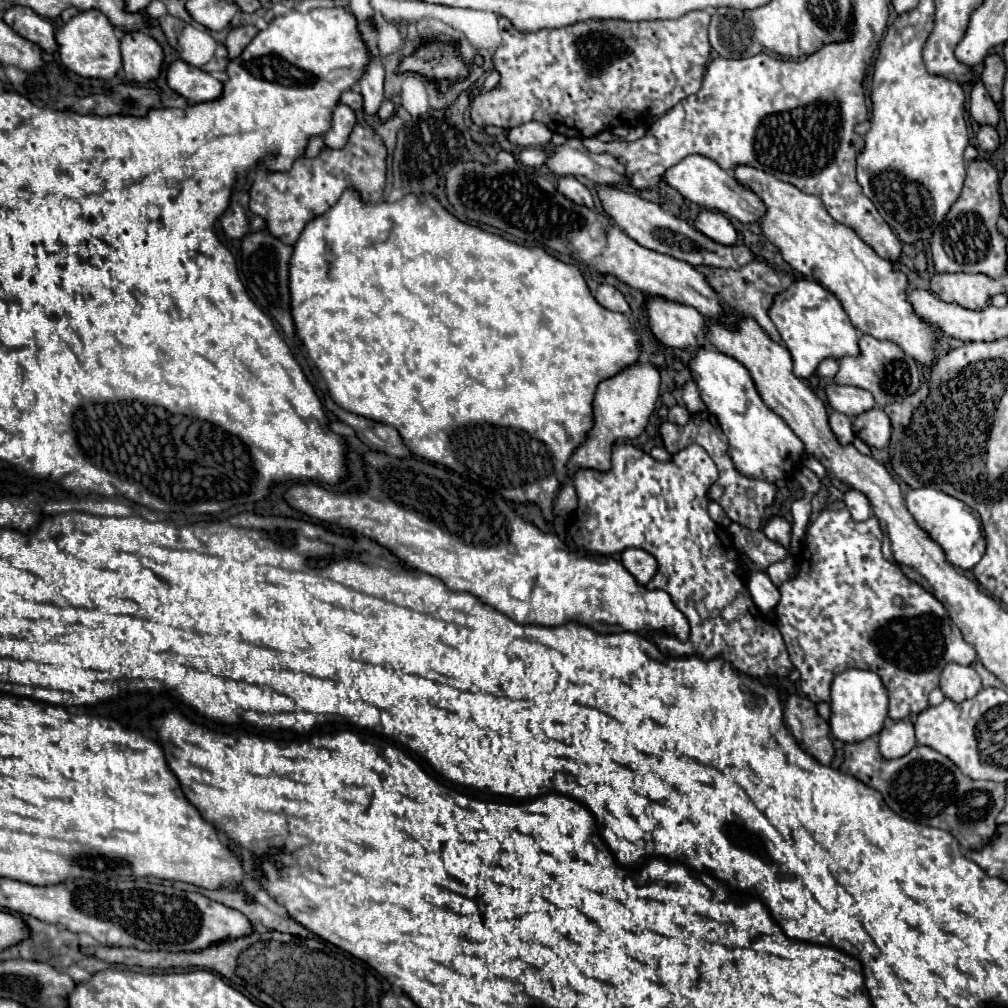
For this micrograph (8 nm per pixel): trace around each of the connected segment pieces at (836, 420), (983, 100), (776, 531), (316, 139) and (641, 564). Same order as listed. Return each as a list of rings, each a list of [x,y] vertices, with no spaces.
[[[831,412],[829,414],[829,426],[833,430],[833,434],[837,436],[837,440],[847,446],[853,442],[855,434],[853,434],[853,428],[851,428],[851,418],[841,414],[841,412]]]
[[[977,80],[971,88],[971,98],[969,98],[969,112],[971,116],[979,122],[979,124],[993,124],[997,126],[999,122],[999,108],[997,104],[991,100],[987,88],[983,86],[981,80]]]
[[[773,518],[767,526],[765,526],[765,536],[785,548],[789,548],[791,544],[791,524],[783,518]]]
[[[313,136],[313,138],[309,138],[309,144],[307,144],[307,150],[305,150],[305,156],[315,158],[323,148],[325,148],[323,138],[321,138],[321,136]]]
[[[627,548],[625,552],[621,552],[621,562],[641,586],[645,586],[657,570],[657,560],[653,560],[649,552],[639,548]]]

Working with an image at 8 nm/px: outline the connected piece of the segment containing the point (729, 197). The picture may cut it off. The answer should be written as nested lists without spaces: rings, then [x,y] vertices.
[[[691,154],[687,156],[685,160],[681,160],[679,164],[671,166],[663,180],[675,188],[683,198],[703,206],[703,208],[711,208],[711,210],[719,210],[723,214],[729,214],[733,218],[737,218],[739,222],[743,224],[749,224],[749,222],[759,222],[759,218],[763,216],[765,212],[765,206],[763,202],[759,200],[757,194],[749,192],[747,188],[743,188],[729,172],[725,172],[717,162],[713,162],[711,158],[707,156],[701,156],[701,154]]]

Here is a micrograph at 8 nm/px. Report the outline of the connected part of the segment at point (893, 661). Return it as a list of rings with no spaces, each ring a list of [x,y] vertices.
[[[837,500],[829,504],[807,528],[803,558],[809,570],[781,584],[781,600],[775,608],[775,616],[791,662],[801,672],[801,688],[811,702],[831,704],[831,682],[837,674],[849,668],[869,668],[877,672],[887,686],[889,716],[903,720],[929,706],[929,694],[939,686],[939,674],[945,664],[973,664],[977,650],[963,638],[947,608],[921,584],[909,580],[899,564],[883,556],[881,540],[883,532],[877,516],[857,522],[849,516],[845,502]]]

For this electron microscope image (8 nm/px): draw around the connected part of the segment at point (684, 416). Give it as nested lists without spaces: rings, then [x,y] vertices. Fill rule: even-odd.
[[[673,406],[673,408],[669,408],[667,420],[673,424],[685,424],[685,420],[689,420],[689,412],[683,406]]]

